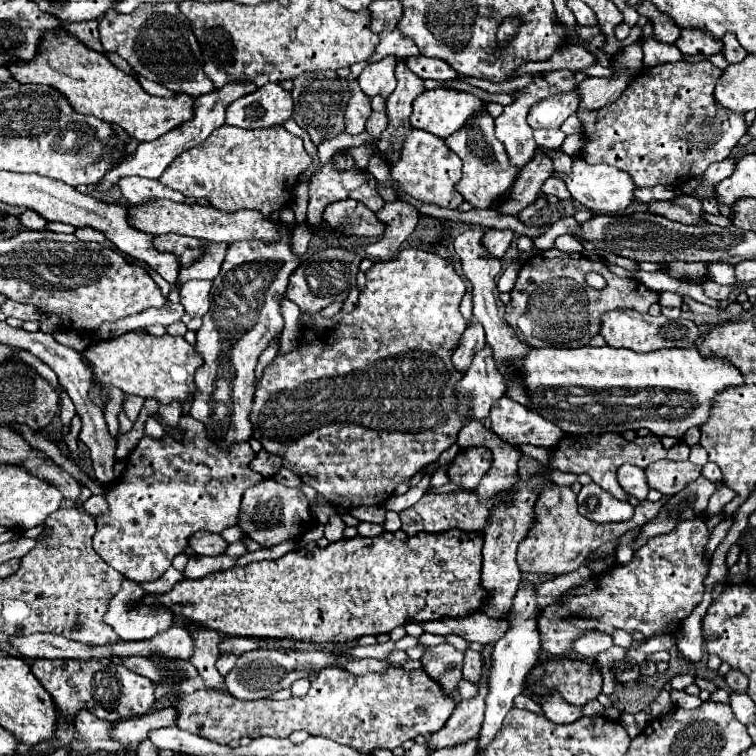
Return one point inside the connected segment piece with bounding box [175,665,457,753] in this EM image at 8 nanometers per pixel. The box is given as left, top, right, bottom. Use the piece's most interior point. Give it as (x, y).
(386, 709)

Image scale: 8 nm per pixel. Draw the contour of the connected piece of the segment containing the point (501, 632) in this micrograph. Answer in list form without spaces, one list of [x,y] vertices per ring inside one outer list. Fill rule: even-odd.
[[[483,611],[471,613],[469,617],[457,617],[457,619],[441,619],[441,621],[429,621],[423,625],[427,633],[433,635],[459,635],[465,641],[477,641],[477,643],[495,643],[509,631],[507,619],[493,619],[487,617]]]

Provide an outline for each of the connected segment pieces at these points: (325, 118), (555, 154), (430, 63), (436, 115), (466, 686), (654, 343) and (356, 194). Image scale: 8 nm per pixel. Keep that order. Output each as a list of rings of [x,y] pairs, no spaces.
[[[313,71],[303,73],[295,81],[293,89],[293,101],[295,101],[295,113],[293,119],[305,127],[305,131],[311,135],[313,143],[319,145],[323,139],[335,137],[343,131],[343,115],[349,101],[349,87],[347,81],[341,79],[335,71]]]
[[[547,149],[545,153],[553,159],[553,167],[555,167],[557,173],[569,173],[569,169],[573,165],[573,159],[569,155],[559,153],[559,151],[553,151],[553,149]]]
[[[407,57],[407,67],[419,75],[421,79],[433,79],[433,81],[447,81],[447,79],[459,79],[463,75],[457,75],[457,71],[449,69],[445,61],[429,59],[429,57]]]
[[[431,89],[421,93],[413,103],[413,113],[409,117],[411,127],[429,131],[441,139],[457,133],[465,121],[483,113],[487,105],[469,93],[451,89]]]
[[[463,679],[461,685],[459,685],[459,697],[461,697],[463,701],[477,697],[477,685],[471,683],[471,681],[465,681],[465,679]]]
[[[617,309],[603,315],[601,335],[611,347],[627,347],[637,353],[649,353],[663,347],[693,347],[697,339],[701,337],[701,329],[693,321],[683,317],[669,321],[665,315],[651,317],[649,313],[641,315],[641,313],[635,313],[633,309]]]
[[[371,183],[369,187],[359,187],[359,189],[355,189],[353,193],[349,193],[349,197],[351,199],[355,199],[355,201],[361,201],[363,205],[367,205],[371,211],[379,211],[383,205],[385,205],[385,201],[379,197],[379,193],[375,191],[375,183]]]

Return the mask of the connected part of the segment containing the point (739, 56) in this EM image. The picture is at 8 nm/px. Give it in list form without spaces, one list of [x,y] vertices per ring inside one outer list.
[[[731,33],[725,35],[723,45],[725,45],[725,47],[723,47],[723,55],[725,55],[725,61],[727,61],[729,65],[741,63],[741,61],[747,57],[747,51],[737,43],[737,39],[733,39]]]

